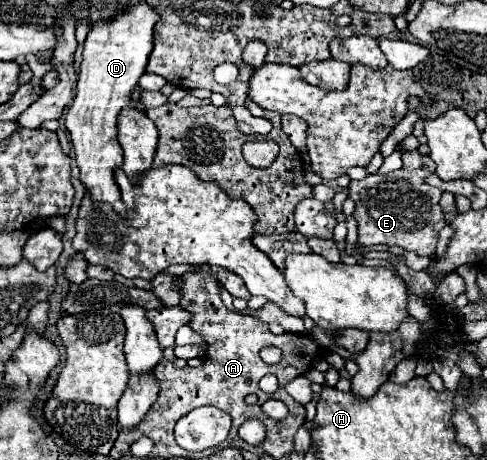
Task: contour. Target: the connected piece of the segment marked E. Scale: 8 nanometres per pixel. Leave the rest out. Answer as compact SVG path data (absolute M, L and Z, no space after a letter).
M406 151L402 169L352 181L348 197L356 203L354 219L358 221L358 245L398 245L422 257L432 257L436 253L438 231L446 225L446 219L438 203L442 191L424 183L430 173L434 173L434 161L430 157L422 157L418 151Z

